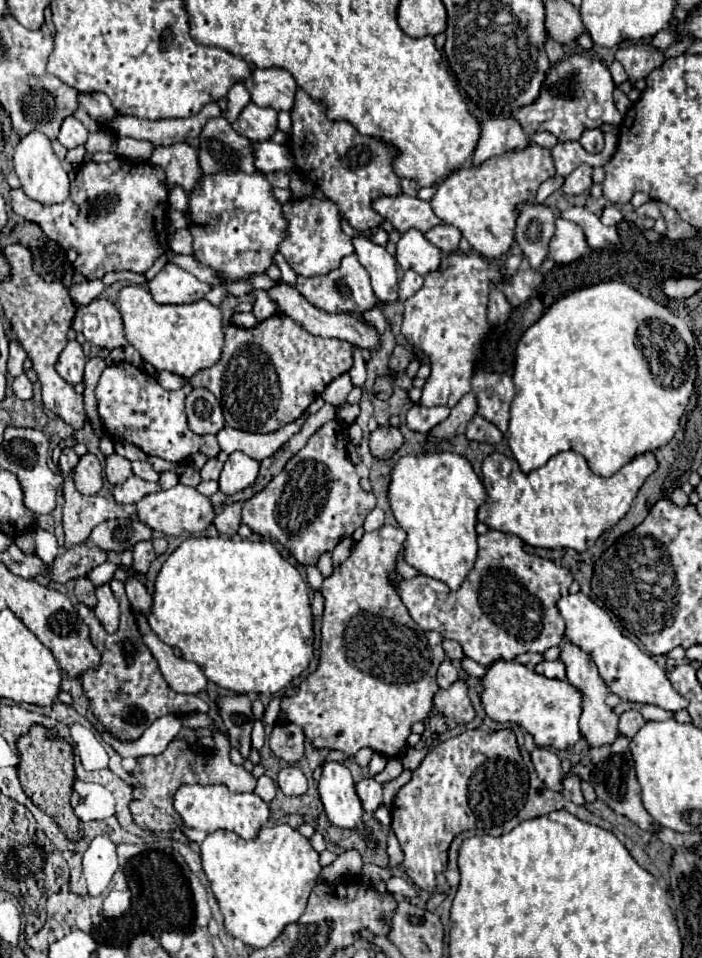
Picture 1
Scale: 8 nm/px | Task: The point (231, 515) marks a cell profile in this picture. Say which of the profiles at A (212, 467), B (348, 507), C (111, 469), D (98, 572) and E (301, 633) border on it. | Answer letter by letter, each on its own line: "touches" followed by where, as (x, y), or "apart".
A: apart
B: touches (241, 511)
C: apart
D: apart
E: touches (229, 536)

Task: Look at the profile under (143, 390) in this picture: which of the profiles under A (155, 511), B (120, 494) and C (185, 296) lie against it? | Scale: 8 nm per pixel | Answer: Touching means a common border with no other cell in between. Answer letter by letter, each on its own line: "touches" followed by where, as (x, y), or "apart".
A: apart
B: apart
C: apart

